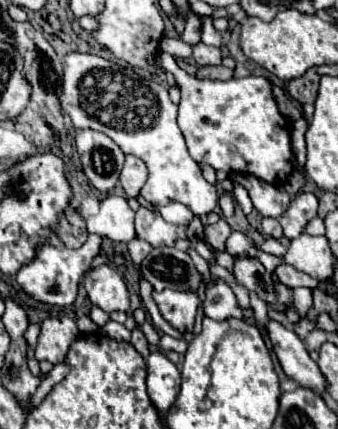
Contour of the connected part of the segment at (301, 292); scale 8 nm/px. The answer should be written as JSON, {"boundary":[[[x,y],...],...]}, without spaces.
{"boundary":[[[295,288],[293,290],[293,300],[295,300],[295,308],[297,308],[299,316],[305,318],[305,314],[309,312],[309,308],[313,304],[313,292],[309,288]]]}

